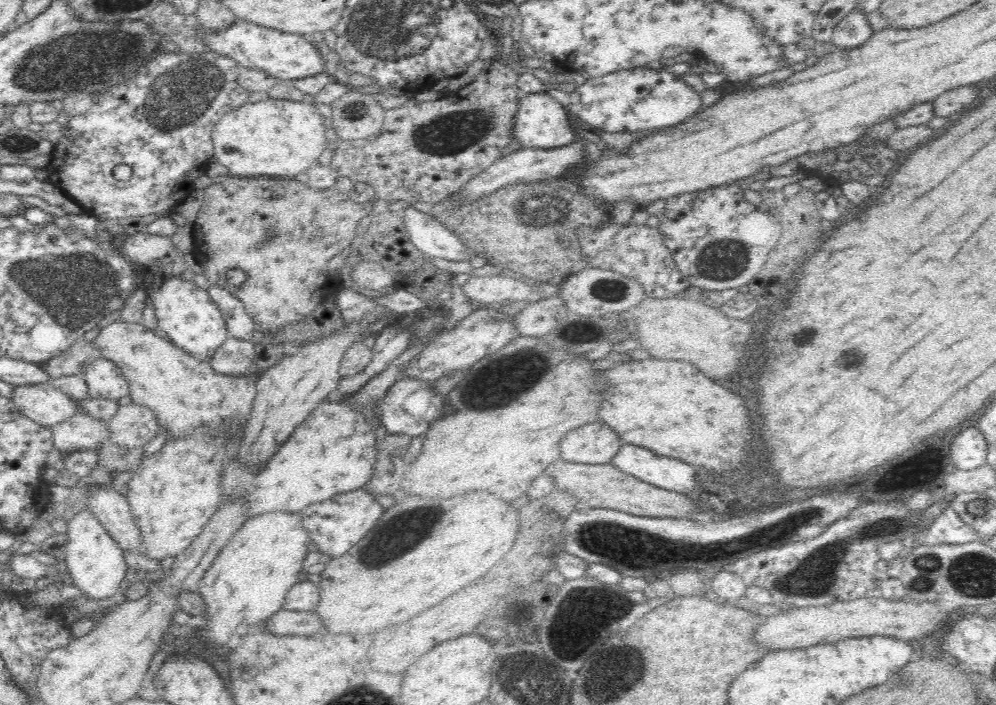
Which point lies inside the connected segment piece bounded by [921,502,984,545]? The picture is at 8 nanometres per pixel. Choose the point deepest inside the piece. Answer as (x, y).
(948, 528)

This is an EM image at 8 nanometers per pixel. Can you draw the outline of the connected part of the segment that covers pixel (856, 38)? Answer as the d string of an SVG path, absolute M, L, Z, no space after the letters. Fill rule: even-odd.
M855 9L836 26L829 44L848 50L862 46L872 34L874 32L868 24L867 16L861 10Z

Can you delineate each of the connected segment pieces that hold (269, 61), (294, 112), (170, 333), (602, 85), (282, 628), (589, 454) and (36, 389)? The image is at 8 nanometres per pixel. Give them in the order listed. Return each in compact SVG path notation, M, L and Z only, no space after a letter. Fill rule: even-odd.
M241 19L236 20L227 30L218 33L205 30L203 40L208 51L234 60L241 68L262 70L282 81L322 74L327 64L322 54L316 50L317 46L306 42L304 36L264 28Z
M270 100L249 102L227 112L211 131L214 142L214 157L218 163L225 166L229 176L254 177L254 176L284 176L294 178L306 172L312 164L318 162L321 152L326 149L326 143L331 138L328 122L324 126L324 118L318 114L314 104L306 102L290 102L290 100Z
M191 276L166 278L162 286L150 294L150 304L156 310L159 332L172 344L191 355L211 357L228 337L224 317L210 298L207 286Z
M644 67L620 69L606 76L588 79L574 92L551 89L548 94L564 106L584 130L592 130L594 126L594 130L600 128L604 132L642 132L674 126L702 106L702 94L692 90L682 77L666 70Z
M277 610L266 619L266 632L278 636L300 636L300 634L314 634L322 628L320 616L312 612L292 612Z
M602 422L586 424L568 432L560 442L562 460L580 464L606 464L622 446L622 440L614 430Z
M50 383L16 385L11 399L24 416L48 428L80 412L78 401Z

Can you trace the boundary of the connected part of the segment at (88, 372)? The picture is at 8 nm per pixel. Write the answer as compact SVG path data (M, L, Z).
M100 357L82 373L90 398L118 400L129 395L129 384L122 369L116 363Z

